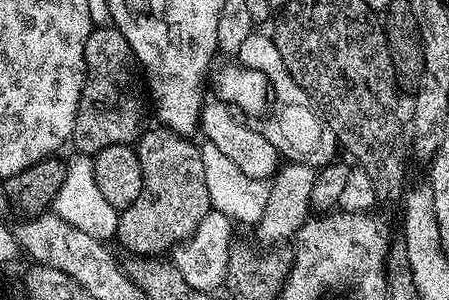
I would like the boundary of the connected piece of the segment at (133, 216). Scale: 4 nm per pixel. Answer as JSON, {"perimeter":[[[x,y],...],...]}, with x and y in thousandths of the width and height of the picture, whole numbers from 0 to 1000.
{"perimeter":[[[359,417],[318,433],[303,467],[312,537],[316,627],[312,657],[263,720],[261,807],[283,823],[290,850],[359,853],[412,813],[423,780],[454,737],[468,700],[463,617],[454,603],[450,493],[430,460],[394,450]]]}

